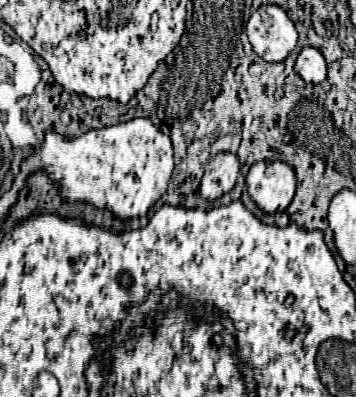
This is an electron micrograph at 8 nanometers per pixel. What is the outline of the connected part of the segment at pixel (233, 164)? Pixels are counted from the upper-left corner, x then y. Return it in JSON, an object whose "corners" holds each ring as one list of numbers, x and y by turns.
{"corners":[[231,152,217,154,213,160,205,164,205,174,201,178,199,194,211,202,221,198,223,194,233,190,239,172,241,172,241,164,235,154]]}

